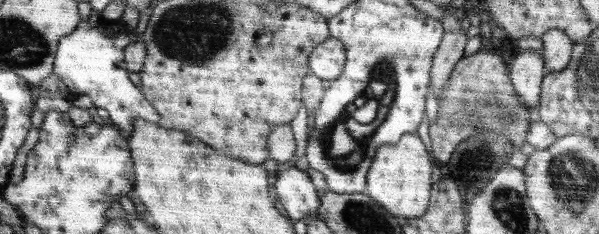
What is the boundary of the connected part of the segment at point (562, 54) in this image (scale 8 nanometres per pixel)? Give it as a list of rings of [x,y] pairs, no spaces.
[[[553,29],[541,37],[543,41],[544,74],[567,68],[572,55],[573,42],[566,32]]]

